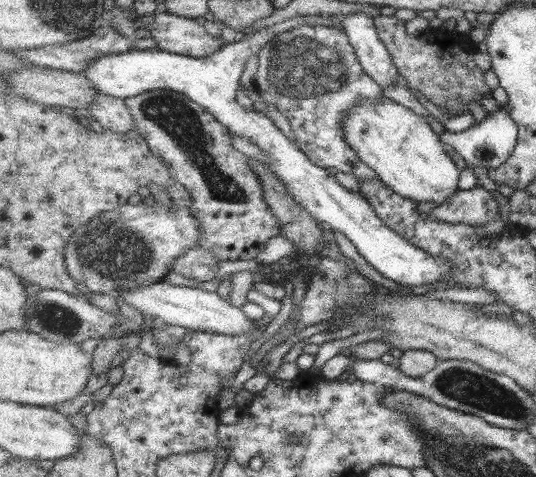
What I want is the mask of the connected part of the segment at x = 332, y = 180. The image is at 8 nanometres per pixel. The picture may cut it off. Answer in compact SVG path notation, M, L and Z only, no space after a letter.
M304 17L288 19L274 27L266 27L257 33L249 33L245 40L225 43L211 57L189 57L173 52L151 48L146 51L129 51L119 55L107 55L95 59L82 74L105 95L127 99L148 91L171 89L187 95L203 109L210 111L217 121L230 129L232 135L253 141L268 153L268 165L287 186L295 202L310 211L326 227L336 229L345 235L360 255L380 274L397 284L434 285L450 274L452 265L444 257L433 257L420 247L413 245L404 236L389 227L375 208L361 194L345 189L337 178L324 167L313 163L301 148L293 143L283 131L263 112L244 107L237 101L241 86L244 64L252 55L258 55L273 36L289 31L305 23Z

